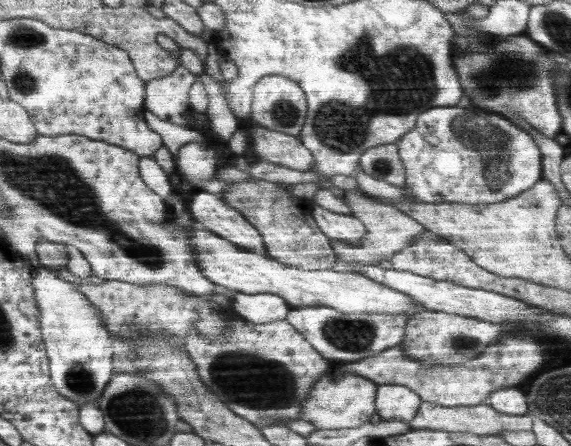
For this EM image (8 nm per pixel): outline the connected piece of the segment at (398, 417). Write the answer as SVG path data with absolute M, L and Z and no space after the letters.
M402 384L381 385L377 390L376 409L382 421L409 423L422 406L421 397Z

